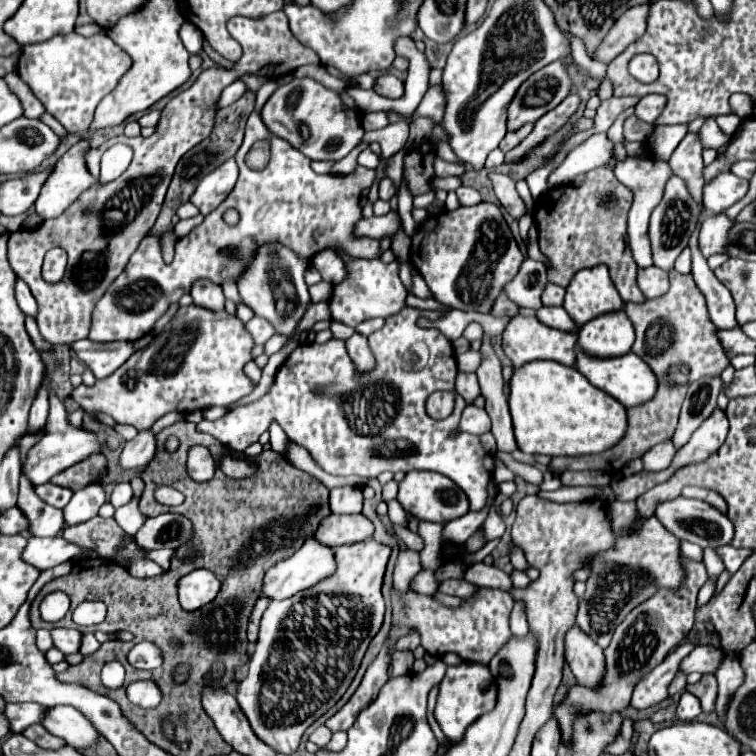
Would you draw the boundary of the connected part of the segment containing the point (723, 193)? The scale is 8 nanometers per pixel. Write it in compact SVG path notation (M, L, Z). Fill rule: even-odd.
M722 173L718 179L704 185L704 209L712 213L724 213L748 191L748 181L734 173Z

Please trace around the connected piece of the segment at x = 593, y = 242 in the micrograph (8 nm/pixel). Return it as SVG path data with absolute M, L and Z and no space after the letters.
M610 167L592 169L580 185L560 185L538 197L534 223L538 227L540 249L550 259L548 281L566 287L580 269L604 263L610 269L612 283L622 301L642 303L644 295L636 285L638 265L632 259L630 247L626 247L626 217L630 205L630 189L614 177Z

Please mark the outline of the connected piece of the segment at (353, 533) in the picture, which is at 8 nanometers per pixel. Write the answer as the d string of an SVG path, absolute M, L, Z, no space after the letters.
M356 513L356 515L330 515L330 517L326 517L314 537L322 545L338 547L338 545L370 539L372 533L374 533L372 521L366 515Z

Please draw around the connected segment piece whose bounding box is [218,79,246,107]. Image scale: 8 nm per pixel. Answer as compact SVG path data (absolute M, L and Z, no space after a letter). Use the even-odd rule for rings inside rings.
M236 79L232 85L228 85L228 87L222 91L222 97L220 97L220 101L218 101L218 107L224 107L224 105L234 103L244 91L246 91L246 85L244 85L240 79Z

